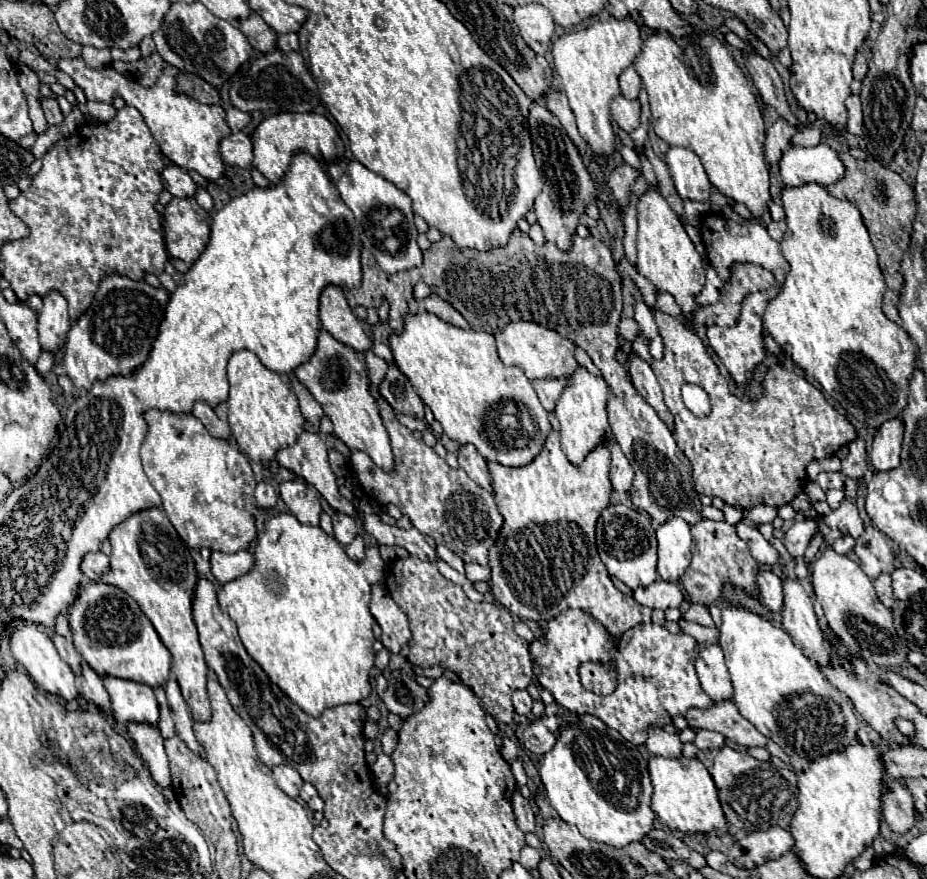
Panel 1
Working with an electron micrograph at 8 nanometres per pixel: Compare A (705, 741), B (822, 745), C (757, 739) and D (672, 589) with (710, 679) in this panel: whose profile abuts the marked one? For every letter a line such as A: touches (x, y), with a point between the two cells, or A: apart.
A: apart
B: touches (726, 668)
C: touches (722, 699)
D: apart

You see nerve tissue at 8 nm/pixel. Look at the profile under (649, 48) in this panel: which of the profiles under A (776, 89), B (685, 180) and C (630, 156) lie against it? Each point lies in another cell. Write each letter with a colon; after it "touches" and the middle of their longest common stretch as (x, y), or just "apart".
A: touches (749, 78)
B: touches (700, 160)
C: apart

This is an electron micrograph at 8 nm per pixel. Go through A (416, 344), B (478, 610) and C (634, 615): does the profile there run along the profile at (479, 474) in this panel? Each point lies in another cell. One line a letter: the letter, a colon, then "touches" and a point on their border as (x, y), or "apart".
A: touches (476, 450)
B: apart
C: touches (491, 477)

